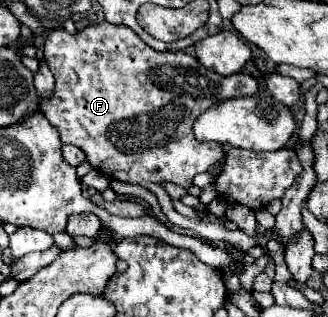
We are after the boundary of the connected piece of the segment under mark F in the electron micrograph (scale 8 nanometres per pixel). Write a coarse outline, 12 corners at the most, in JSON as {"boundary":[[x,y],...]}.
{"boundary":[[132,29],[50,31],[40,111],[170,223],[242,253],[256,237],[170,209],[224,157],[192,135],[212,71]]}

